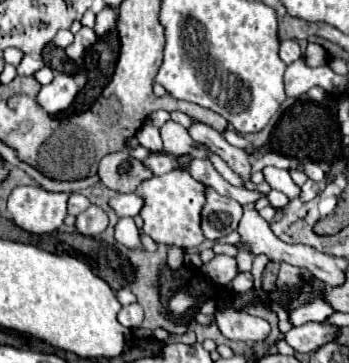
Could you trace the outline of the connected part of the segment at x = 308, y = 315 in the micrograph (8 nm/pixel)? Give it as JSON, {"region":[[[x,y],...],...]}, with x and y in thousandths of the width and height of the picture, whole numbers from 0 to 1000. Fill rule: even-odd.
{"region":[[[897,815],[874,837],[840,848],[828,860],[828,887],[840,898],[862,898],[874,887],[926,887],[943,865],[954,865],[954,848],[926,832],[920,815]]]}

